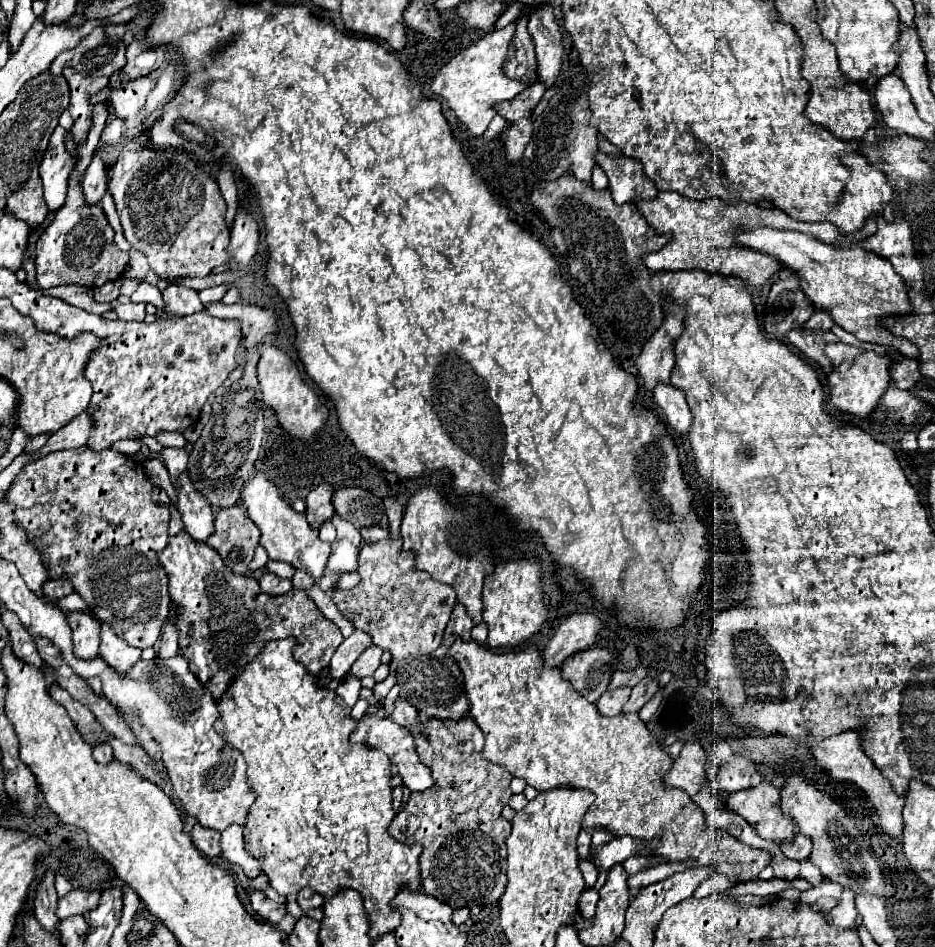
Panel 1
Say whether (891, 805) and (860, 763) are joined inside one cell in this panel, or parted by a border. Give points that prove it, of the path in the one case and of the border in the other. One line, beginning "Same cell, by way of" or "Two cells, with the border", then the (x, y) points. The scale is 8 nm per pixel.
Same cell, by way of (873, 784)

